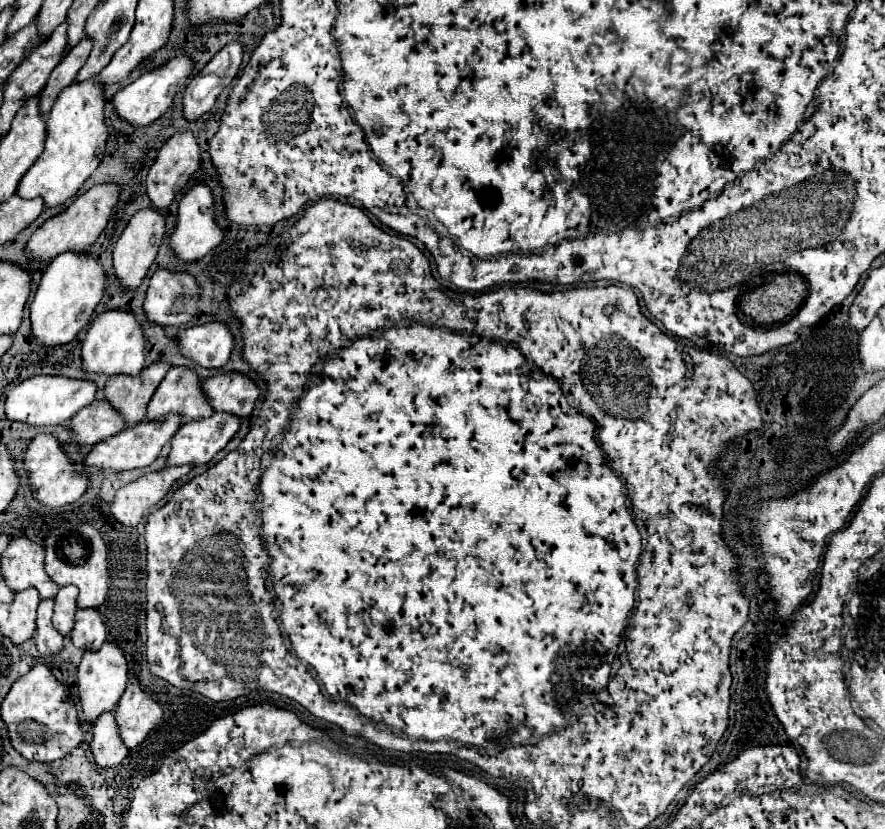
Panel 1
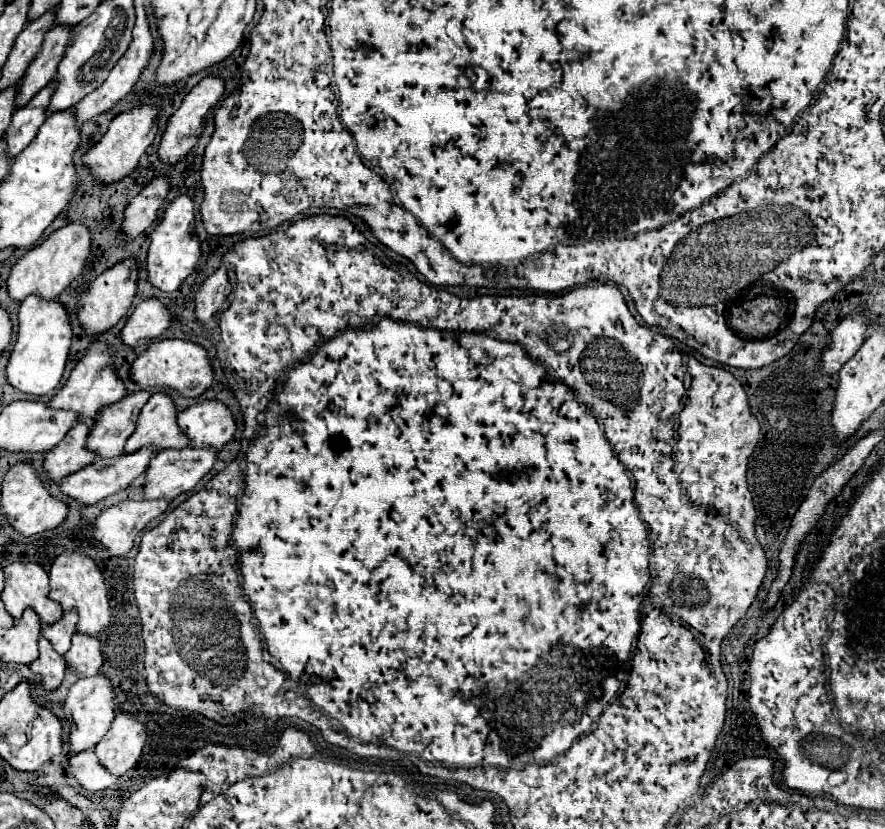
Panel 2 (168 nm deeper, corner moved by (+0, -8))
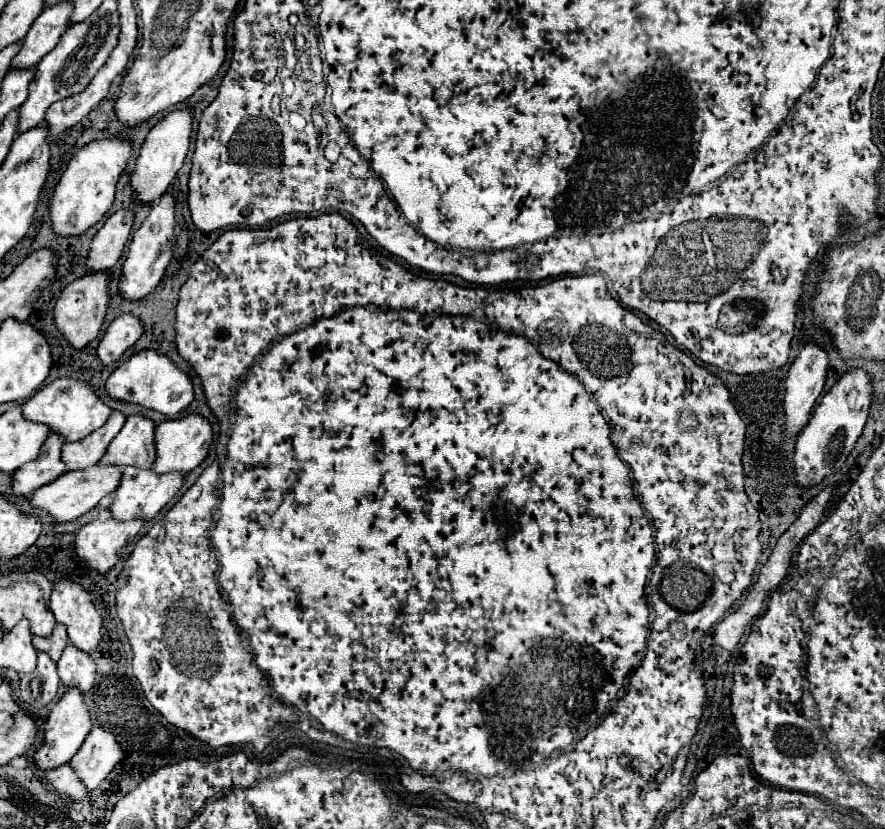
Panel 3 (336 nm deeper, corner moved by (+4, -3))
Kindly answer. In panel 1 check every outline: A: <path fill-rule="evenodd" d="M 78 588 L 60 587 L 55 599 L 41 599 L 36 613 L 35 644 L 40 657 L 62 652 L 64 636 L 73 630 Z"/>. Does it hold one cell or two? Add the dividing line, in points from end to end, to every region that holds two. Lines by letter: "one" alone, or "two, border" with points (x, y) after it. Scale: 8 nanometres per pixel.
A: two, border (54, 599), (51, 623), (63, 637)

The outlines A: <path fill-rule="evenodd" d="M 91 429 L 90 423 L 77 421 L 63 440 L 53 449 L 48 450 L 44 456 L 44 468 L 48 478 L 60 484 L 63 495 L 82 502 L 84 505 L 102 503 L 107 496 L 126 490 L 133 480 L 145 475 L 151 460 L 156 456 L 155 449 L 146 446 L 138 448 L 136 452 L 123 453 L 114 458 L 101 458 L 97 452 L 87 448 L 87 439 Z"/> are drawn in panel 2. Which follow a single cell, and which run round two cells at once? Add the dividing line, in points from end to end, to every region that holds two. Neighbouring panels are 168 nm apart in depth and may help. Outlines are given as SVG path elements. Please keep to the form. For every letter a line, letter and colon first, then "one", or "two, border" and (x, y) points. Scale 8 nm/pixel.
A: two, border (100, 457), (69, 473), (59, 483)

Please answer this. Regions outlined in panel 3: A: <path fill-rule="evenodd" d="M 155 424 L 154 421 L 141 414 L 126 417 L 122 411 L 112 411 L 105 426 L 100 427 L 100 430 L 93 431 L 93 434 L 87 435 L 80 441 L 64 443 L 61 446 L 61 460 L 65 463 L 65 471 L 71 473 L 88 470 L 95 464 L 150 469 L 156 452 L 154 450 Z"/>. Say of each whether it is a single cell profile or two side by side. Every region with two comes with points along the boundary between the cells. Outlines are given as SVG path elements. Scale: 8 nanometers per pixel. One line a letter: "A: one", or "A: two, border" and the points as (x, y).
A: two, border (126, 417), (122, 427), (108, 442), (104, 453), (98, 460), (99, 463)

